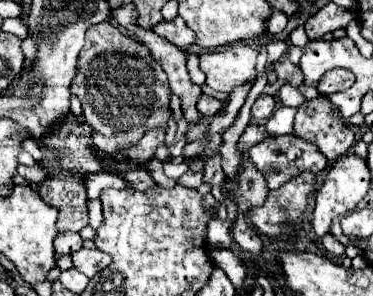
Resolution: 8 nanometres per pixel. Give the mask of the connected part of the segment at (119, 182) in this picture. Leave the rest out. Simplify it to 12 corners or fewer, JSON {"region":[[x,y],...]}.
{"region":[[110,173],[82,177],[90,199],[98,199],[106,187],[126,189],[126,179]]}

